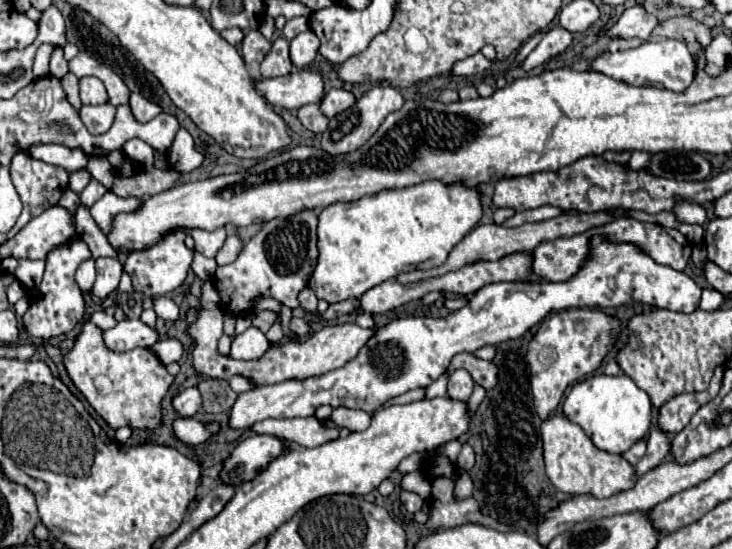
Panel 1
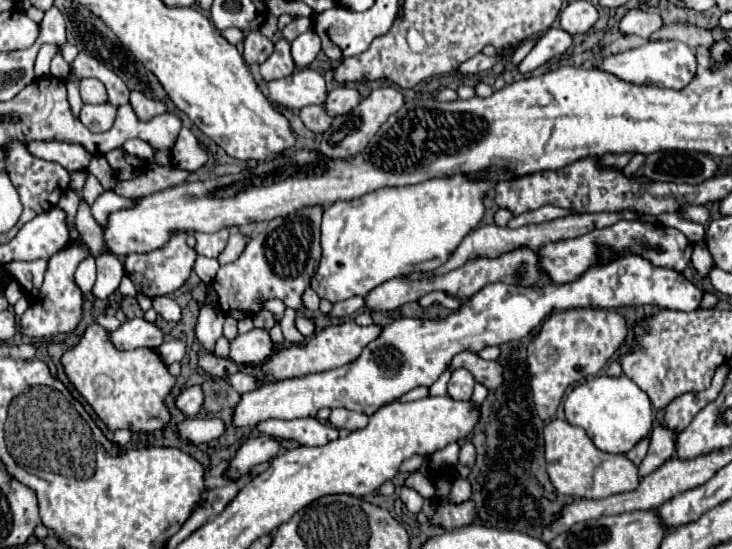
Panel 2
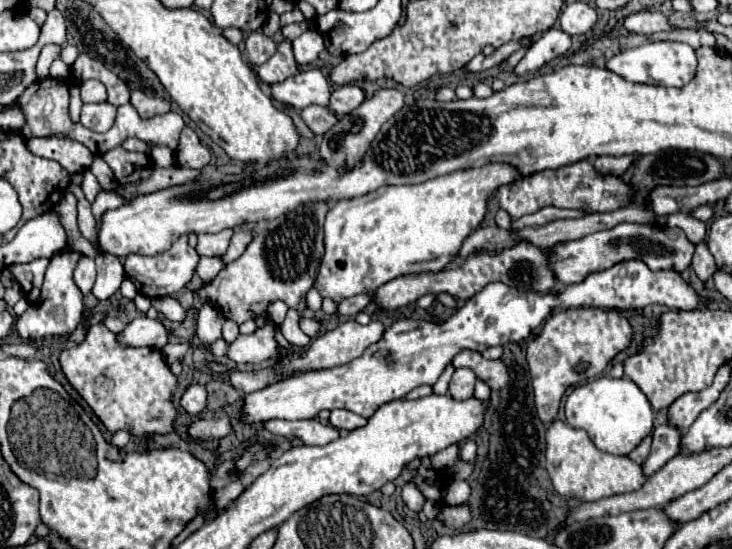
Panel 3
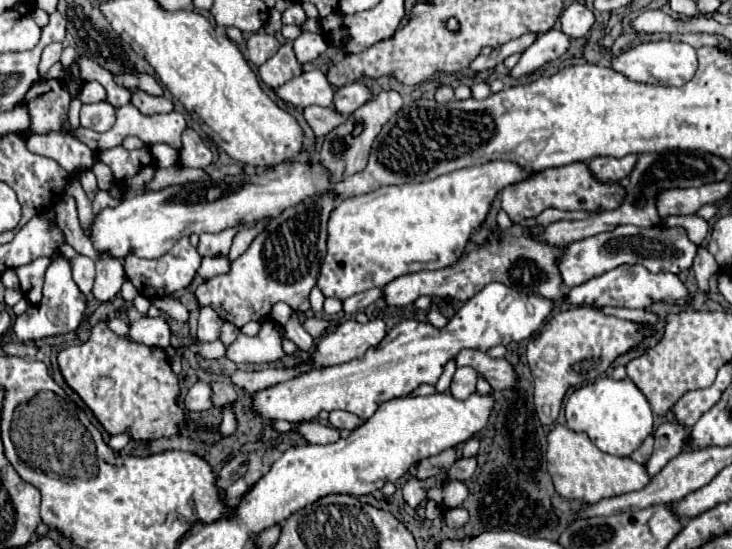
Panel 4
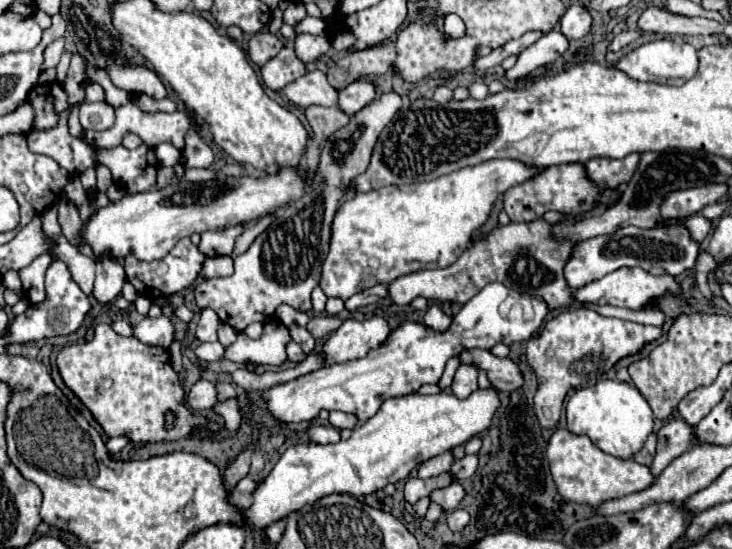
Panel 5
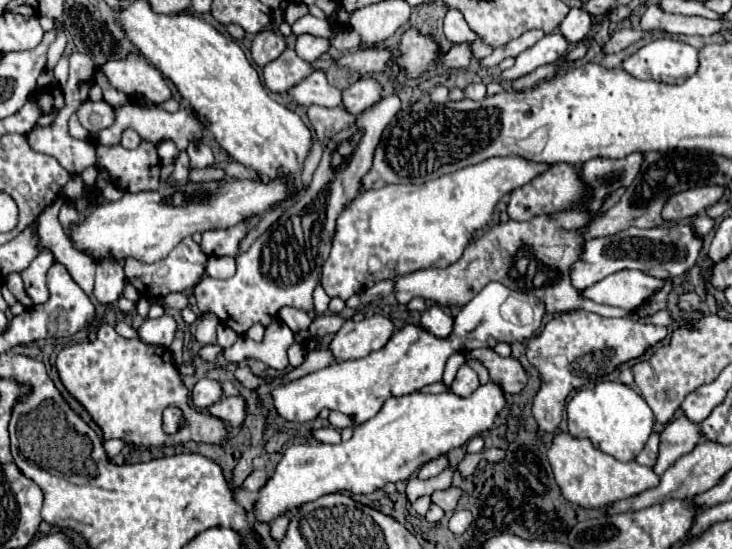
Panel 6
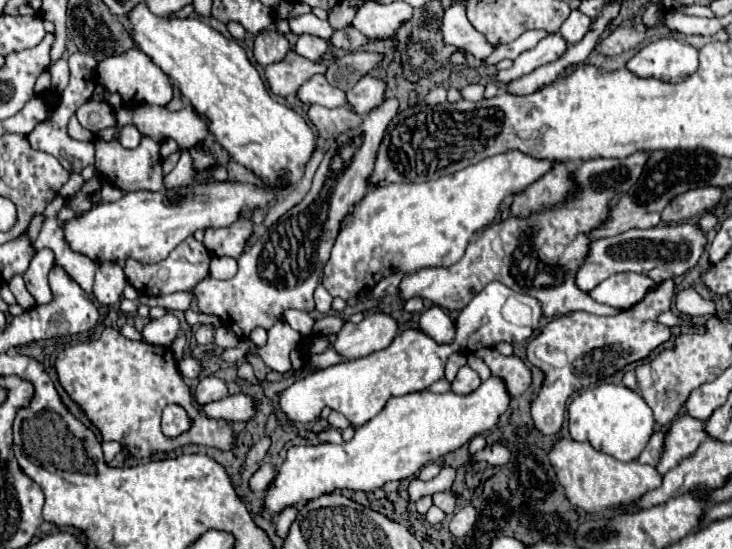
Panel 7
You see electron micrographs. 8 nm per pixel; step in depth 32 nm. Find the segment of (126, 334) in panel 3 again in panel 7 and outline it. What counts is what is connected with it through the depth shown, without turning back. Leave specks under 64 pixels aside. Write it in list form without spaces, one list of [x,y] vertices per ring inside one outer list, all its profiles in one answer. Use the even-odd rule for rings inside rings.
[[[164,314],[158,320],[150,320],[142,328],[142,340],[156,346],[170,346],[180,330],[180,322],[172,314]]]

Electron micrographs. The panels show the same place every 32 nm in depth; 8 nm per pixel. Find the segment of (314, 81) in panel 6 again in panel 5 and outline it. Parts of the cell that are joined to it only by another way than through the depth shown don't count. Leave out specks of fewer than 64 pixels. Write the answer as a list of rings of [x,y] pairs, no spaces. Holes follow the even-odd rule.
[[[320,70],[306,72],[304,76],[296,78],[288,86],[280,90],[284,98],[294,102],[300,108],[308,108],[312,104],[318,106],[336,106],[336,94],[338,90],[332,88],[326,80],[326,74]]]

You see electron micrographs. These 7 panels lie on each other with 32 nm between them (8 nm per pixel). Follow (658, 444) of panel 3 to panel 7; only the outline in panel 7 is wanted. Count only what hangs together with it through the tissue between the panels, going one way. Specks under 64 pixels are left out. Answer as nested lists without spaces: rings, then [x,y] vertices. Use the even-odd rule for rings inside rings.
[[[682,414],[680,418],[676,418],[674,424],[664,434],[662,460],[656,466],[658,474],[666,474],[680,460],[692,456],[696,452],[696,448],[706,438],[708,438],[708,434],[704,434],[704,422],[702,420],[688,418],[688,414]]]

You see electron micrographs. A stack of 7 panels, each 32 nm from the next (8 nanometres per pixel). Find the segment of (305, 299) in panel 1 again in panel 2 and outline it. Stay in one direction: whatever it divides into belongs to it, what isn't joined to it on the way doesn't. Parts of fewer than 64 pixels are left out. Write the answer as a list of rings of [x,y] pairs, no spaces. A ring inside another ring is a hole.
[[[308,288],[308,290],[302,294],[302,304],[304,304],[304,308],[316,312],[316,310],[318,310],[318,304],[320,304],[320,298],[318,298],[318,294],[316,294],[312,288]]]

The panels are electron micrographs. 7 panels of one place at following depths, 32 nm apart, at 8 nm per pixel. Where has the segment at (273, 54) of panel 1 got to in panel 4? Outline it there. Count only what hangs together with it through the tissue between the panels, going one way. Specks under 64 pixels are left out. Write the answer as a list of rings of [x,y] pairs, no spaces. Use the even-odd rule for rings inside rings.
[[[286,40],[280,50],[258,68],[258,74],[262,78],[264,84],[268,84],[270,88],[282,86],[284,82],[288,82],[288,78],[294,78],[296,74],[302,74],[302,66],[294,56],[292,50],[292,42]]]

